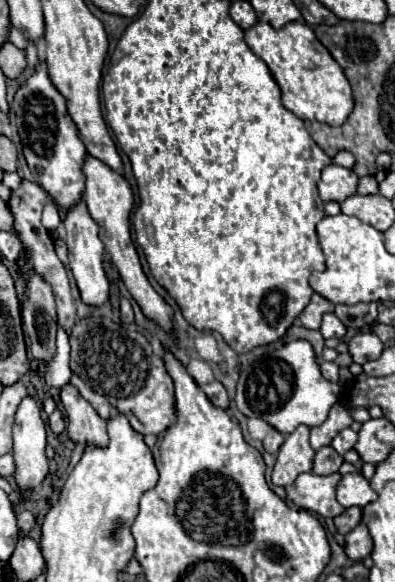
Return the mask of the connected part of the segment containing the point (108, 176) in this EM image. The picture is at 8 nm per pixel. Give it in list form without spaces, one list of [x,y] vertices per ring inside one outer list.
[[[87,156],[85,164],[83,164],[83,172],[87,176],[87,182],[85,182],[87,184],[87,188],[85,188],[87,210],[99,226],[99,238],[105,244],[105,250],[109,252],[113,266],[119,270],[123,282],[125,282],[125,288],[129,290],[133,300],[141,306],[141,312],[145,314],[145,318],[153,320],[165,332],[173,332],[173,308],[149,284],[145,272],[141,270],[141,262],[139,262],[137,250],[131,240],[131,222],[129,222],[131,210],[133,210],[131,186],[127,184],[127,180],[121,174],[113,172],[109,166],[105,166],[101,160],[97,160],[93,156]]]

